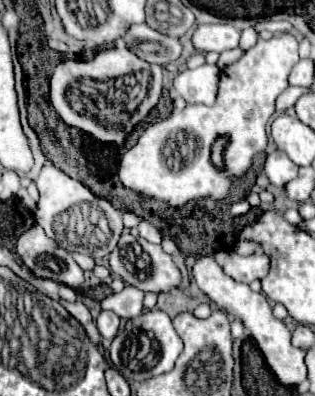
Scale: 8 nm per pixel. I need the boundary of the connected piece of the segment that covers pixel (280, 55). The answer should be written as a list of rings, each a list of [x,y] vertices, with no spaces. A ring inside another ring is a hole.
[[[280,33],[268,41],[258,39],[240,61],[222,69],[216,105],[188,105],[184,111],[172,113],[144,129],[136,145],[122,155],[118,169],[122,185],[166,203],[170,209],[180,209],[192,199],[226,199],[234,187],[234,179],[242,179],[252,167],[254,155],[266,149],[266,123],[274,115],[276,97],[288,87],[290,69],[298,59],[294,35]],[[220,135],[228,137],[222,169],[210,161],[210,147]]]

